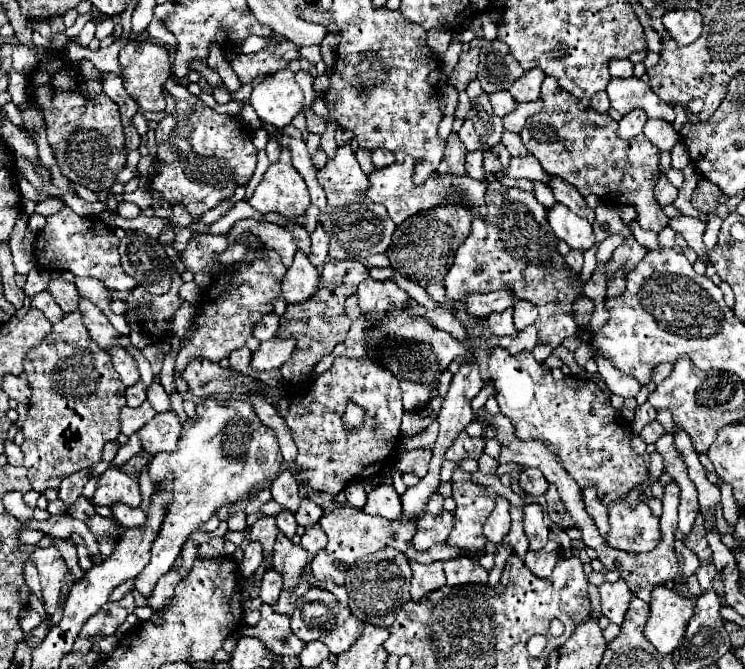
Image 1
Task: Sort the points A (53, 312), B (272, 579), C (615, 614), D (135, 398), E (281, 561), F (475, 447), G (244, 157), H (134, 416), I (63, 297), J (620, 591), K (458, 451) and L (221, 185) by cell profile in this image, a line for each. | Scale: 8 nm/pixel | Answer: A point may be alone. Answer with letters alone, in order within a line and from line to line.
A
B
C J
D
E
F K
G L
H
I

